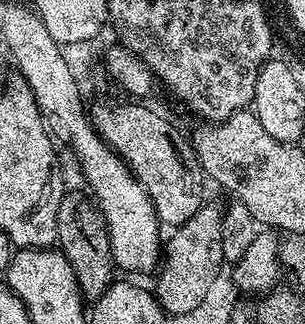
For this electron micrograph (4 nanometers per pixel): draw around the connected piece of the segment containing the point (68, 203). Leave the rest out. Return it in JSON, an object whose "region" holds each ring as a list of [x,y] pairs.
{"region":[[[73,192],[66,193],[57,213],[56,245],[71,264],[71,272],[75,274],[82,295],[89,300],[101,298],[114,281],[115,267],[109,254],[109,234],[105,231],[105,221],[92,201],[80,202]]]}

